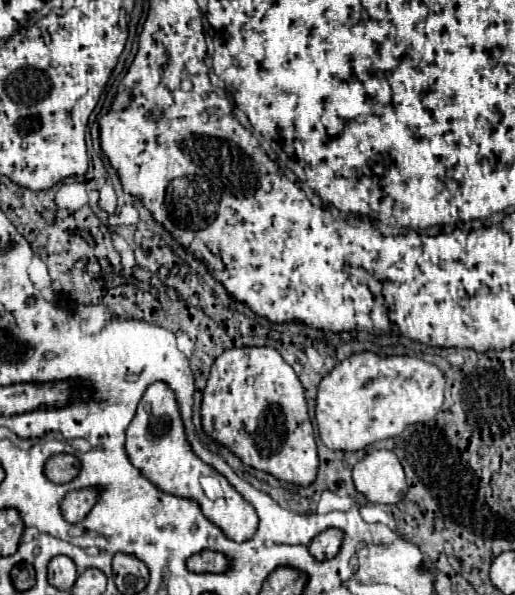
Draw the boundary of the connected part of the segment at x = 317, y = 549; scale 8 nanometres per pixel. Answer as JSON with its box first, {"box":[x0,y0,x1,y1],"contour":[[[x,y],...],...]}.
{"box":[309,529,343,561],"contour":[[[329,529],[323,531],[321,535],[317,535],[311,545],[309,545],[309,553],[317,559],[317,561],[325,561],[325,559],[333,559],[339,553],[339,547],[343,543],[343,533],[337,529]]]}

